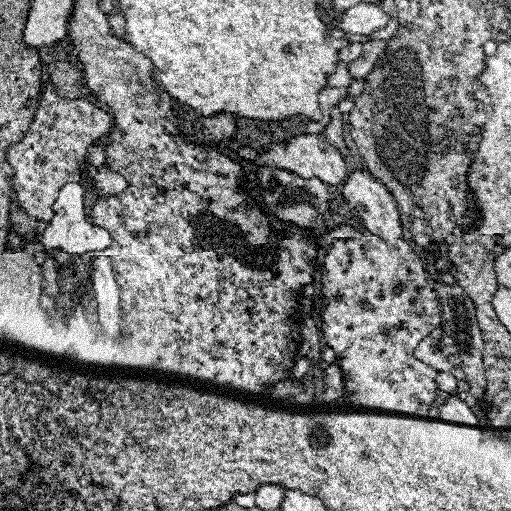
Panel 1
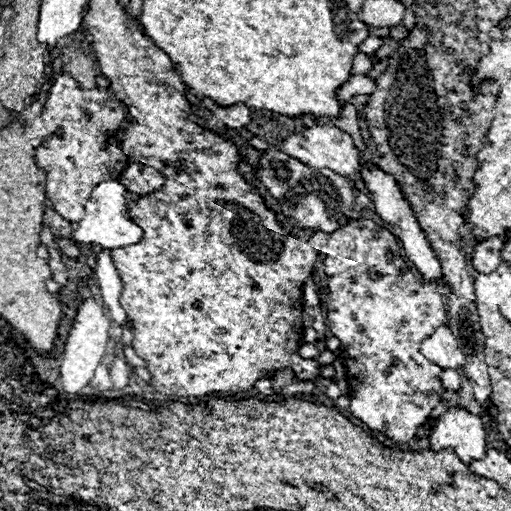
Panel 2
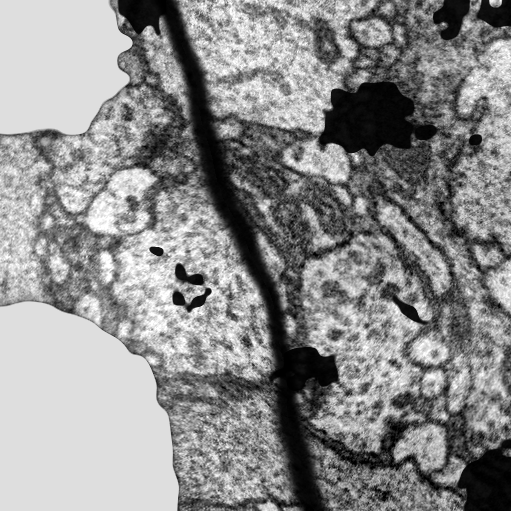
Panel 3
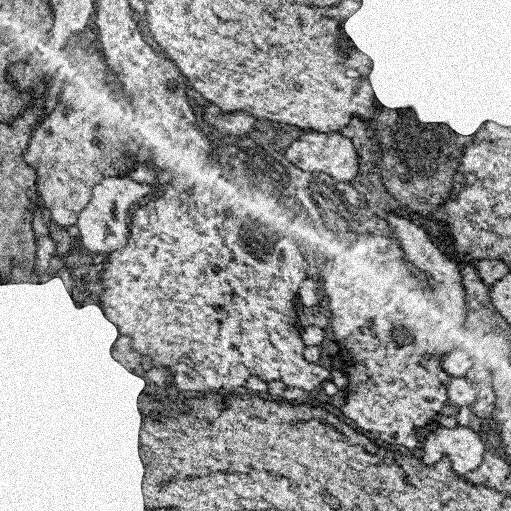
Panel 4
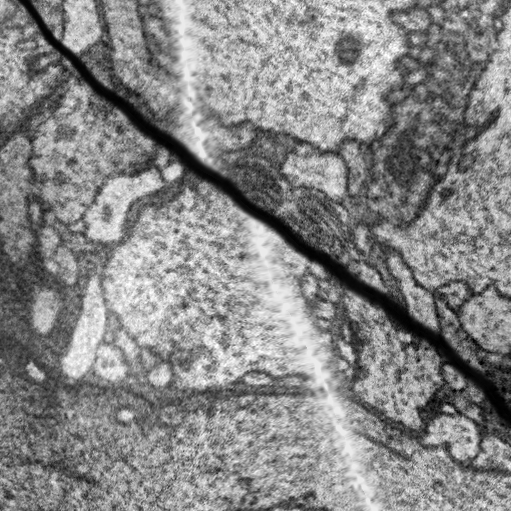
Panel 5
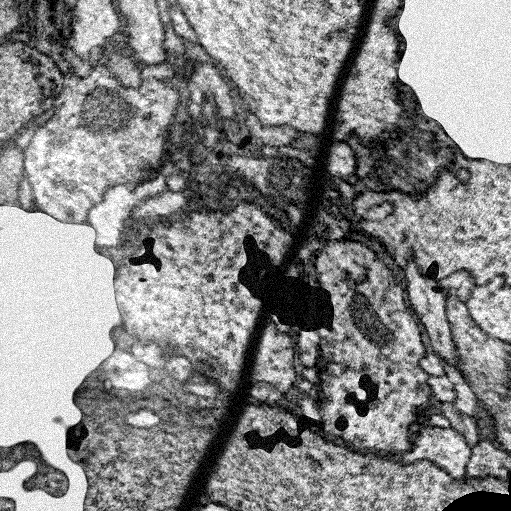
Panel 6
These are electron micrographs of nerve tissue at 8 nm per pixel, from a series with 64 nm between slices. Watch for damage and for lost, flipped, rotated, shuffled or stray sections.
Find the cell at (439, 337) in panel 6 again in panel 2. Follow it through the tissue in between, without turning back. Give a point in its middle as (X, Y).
(389, 201)

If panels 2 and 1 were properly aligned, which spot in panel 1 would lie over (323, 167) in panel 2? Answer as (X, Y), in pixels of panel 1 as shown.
(311, 179)

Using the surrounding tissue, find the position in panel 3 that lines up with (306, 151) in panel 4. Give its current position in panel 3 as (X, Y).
(303, 159)

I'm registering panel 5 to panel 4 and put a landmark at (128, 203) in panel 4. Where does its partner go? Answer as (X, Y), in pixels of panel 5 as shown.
(132, 199)

